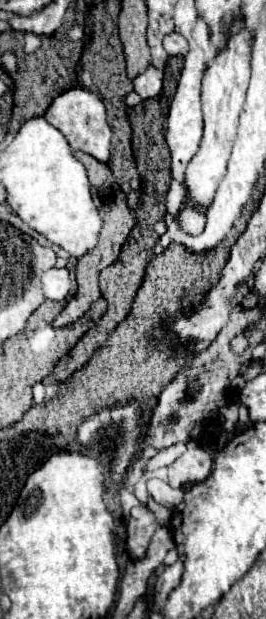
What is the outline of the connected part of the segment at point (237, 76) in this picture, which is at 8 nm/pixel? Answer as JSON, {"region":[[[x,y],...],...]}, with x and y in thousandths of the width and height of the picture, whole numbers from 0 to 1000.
{"region":[[[902,34],[887,44],[872,44],[872,63],[857,63],[850,76],[820,82],[805,105],[767,118],[759,128],[759,183],[767,183],[767,218],[752,228],[744,247],[714,257],[699,276],[692,276],[692,305],[699,305],[699,334],[669,344],[669,363],[707,380],[744,380],[767,373],[774,347],[737,338],[752,331],[759,338],[789,334],[805,312],[820,305],[820,296],[850,283],[850,263],[865,257],[865,241],[895,212],[895,186],[925,160],[925,144],[940,131],[940,53],[925,50],[925,40]]]}

